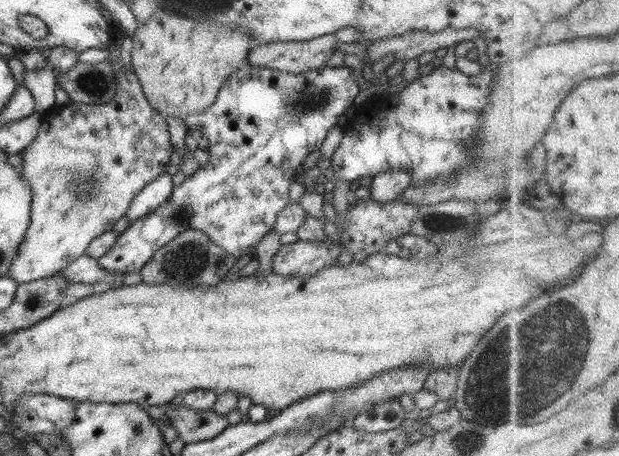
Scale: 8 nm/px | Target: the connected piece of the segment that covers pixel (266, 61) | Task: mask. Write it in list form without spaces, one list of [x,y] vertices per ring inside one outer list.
[[[334,33],[308,41],[276,41],[254,46],[247,55],[247,63],[254,67],[277,69],[284,73],[304,73],[327,65],[338,42]]]

